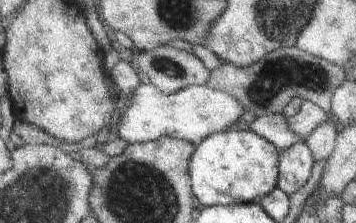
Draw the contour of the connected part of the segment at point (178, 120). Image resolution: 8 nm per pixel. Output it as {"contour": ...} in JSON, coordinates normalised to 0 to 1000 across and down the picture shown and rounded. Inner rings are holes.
{"contour":[[[399,372],[365,444],[357,498],[337,520],[320,592],[362,646],[407,646],[486,614],[556,659],[604,596],[660,561],[688,507],[691,489],[666,435],[587,381],[534,386],[492,422],[463,422],[430,377]]]}

